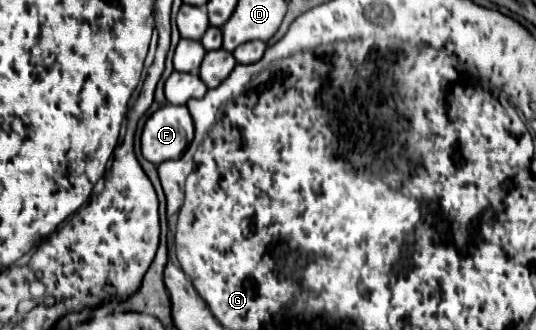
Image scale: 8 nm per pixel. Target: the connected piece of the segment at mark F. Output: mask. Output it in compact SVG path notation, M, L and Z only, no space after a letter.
M164 105L144 125L142 155L160 165L168 159L180 159L194 137L194 123L186 105Z

